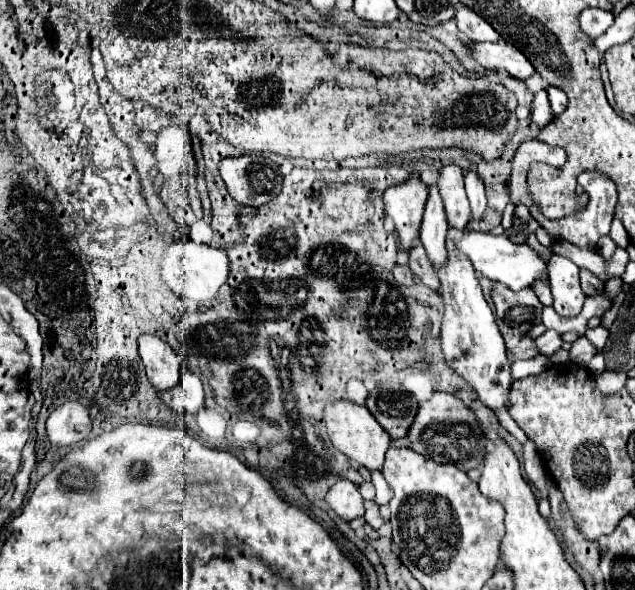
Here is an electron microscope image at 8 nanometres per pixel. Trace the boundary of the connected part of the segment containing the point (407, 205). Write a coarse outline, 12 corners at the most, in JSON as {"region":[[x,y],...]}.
{"region":[[417,174],[383,194],[403,252],[419,238],[429,190]]}

